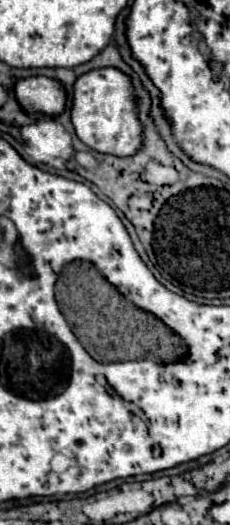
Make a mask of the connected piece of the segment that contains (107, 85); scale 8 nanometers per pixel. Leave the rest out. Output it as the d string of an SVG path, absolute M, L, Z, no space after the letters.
M117 68L91 70L81 76L75 82L73 124L79 140L97 152L115 156L135 154L141 146L141 124L133 104L131 80Z

